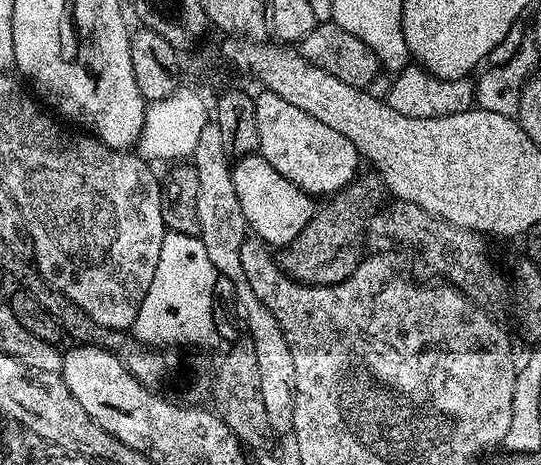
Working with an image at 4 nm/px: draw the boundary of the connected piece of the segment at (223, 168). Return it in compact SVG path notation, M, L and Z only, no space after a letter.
M206 123L203 131L199 131L199 139L195 142L195 151L191 154L191 163L199 175L199 236L203 247L207 247L207 256L217 268L218 274L227 279L235 287L237 304L243 314L243 325L247 330L248 340L255 343L255 356L259 362L259 391L263 391L263 407L267 407L267 423L271 423L273 433L289 435L293 431L295 419L295 359L291 359L291 347L287 347L287 339L283 327L279 327L279 319L267 311L267 307L251 291L251 283L247 283L247 274L243 271L243 263L239 259L239 247L247 240L247 226L243 207L239 207L239 197L235 195L231 157L223 143L223 135L215 123Z

